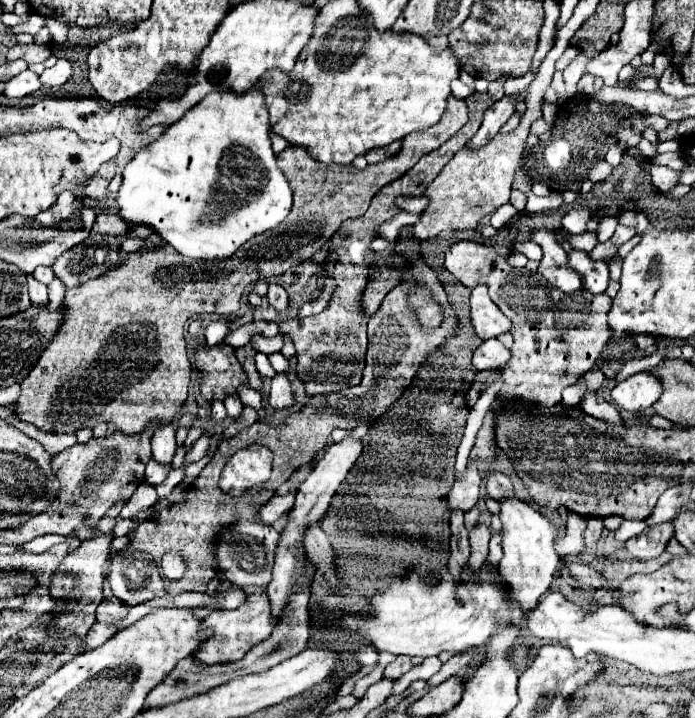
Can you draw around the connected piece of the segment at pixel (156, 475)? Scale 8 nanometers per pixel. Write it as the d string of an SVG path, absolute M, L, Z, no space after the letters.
M154 457L148 461L148 465L146 465L146 481L150 483L150 485L160 485L160 483L164 483L166 481L166 477L168 477L168 473L172 471L172 465L162 465L162 463L158 463Z

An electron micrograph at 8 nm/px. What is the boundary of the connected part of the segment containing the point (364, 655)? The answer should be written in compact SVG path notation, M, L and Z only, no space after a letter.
M358 645L354 649L354 657L356 657L356 663L360 667L366 667L366 665L374 665L378 661L378 653L374 653L374 649L370 645Z

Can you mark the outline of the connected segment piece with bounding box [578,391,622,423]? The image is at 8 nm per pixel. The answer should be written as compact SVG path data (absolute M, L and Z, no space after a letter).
M586 391L578 407L584 413L594 415L596 419L604 419L608 423L622 423L622 417L620 417L618 409L612 403L608 403L598 391Z

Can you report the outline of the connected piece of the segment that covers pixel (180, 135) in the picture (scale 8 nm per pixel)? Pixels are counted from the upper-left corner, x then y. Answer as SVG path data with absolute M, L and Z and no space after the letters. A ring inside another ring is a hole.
M252 85L248 91L244 93L236 93L232 89L222 89L222 91L216 91L216 93L210 93L206 95L200 103L196 103L180 121L172 123L164 135L150 143L146 149L142 149L124 169L124 181L122 181L122 187L118 191L118 215L130 223L130 225L150 225L164 241L168 241L176 251L180 251L182 255L188 255L188 257L194 257L194 259L222 259L222 257L228 257L236 251L236 247L240 247L242 243L246 243L252 235L258 235L258 233L264 233L264 231L270 231L274 229L290 211L292 207L292 191L288 187L288 181L284 179L282 171L278 169L276 165L276 155L270 147L270 117L268 117L268 107L266 107L266 101L264 101L264 93L262 89L256 85ZM226 197L230 197L232 201L226 203Z

